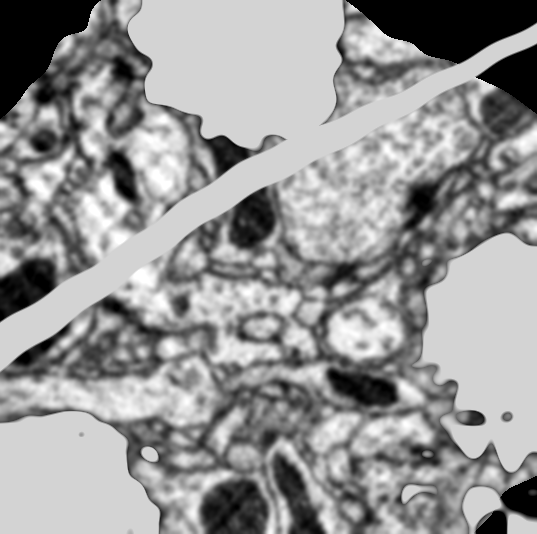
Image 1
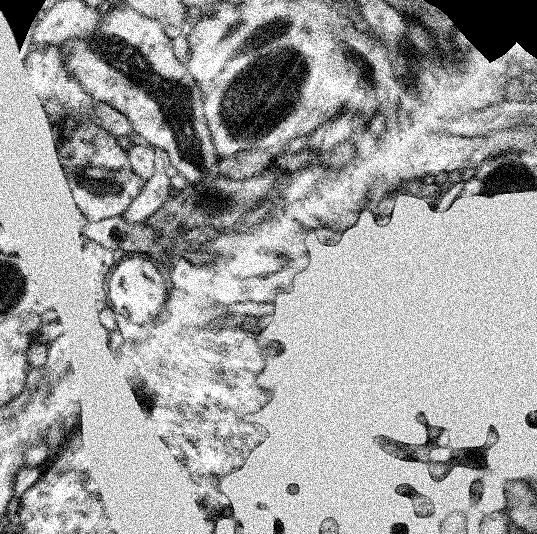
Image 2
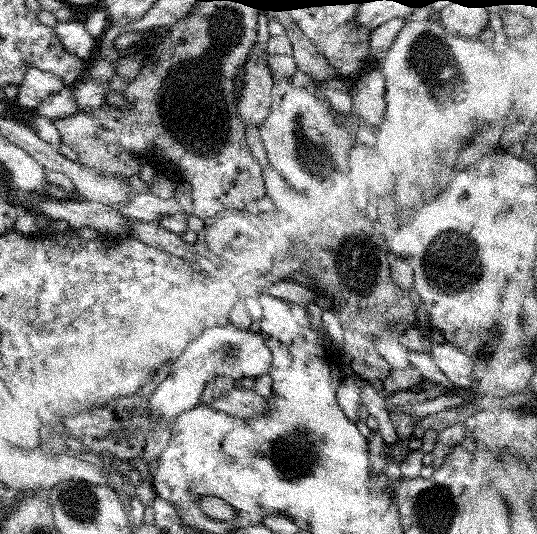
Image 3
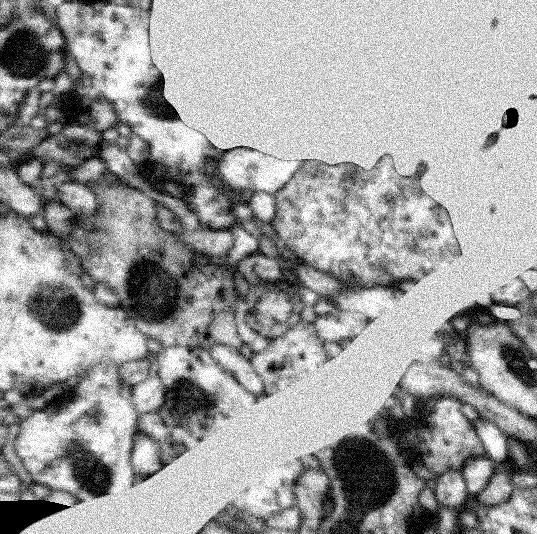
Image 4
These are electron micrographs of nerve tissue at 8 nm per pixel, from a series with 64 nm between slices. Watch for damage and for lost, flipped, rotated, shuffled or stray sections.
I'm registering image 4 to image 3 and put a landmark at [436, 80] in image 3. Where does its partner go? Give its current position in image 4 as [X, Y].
[82, 453]

